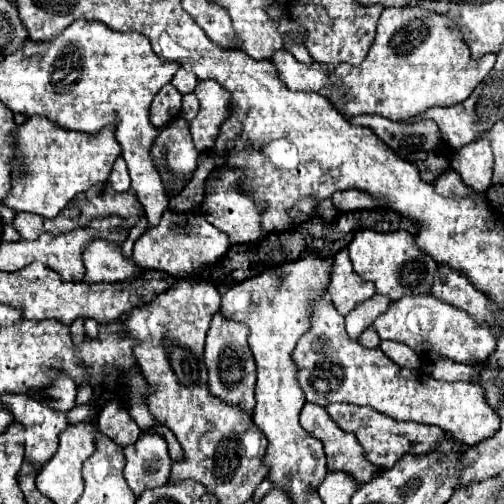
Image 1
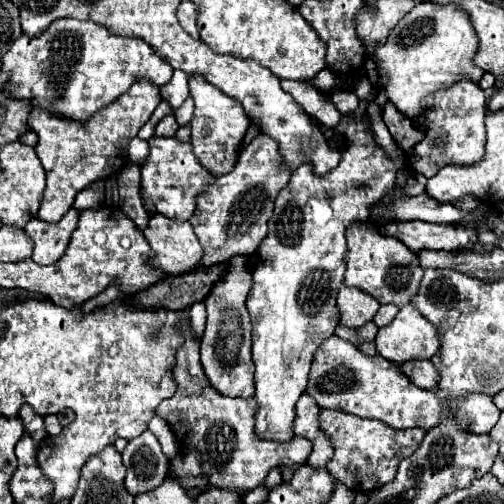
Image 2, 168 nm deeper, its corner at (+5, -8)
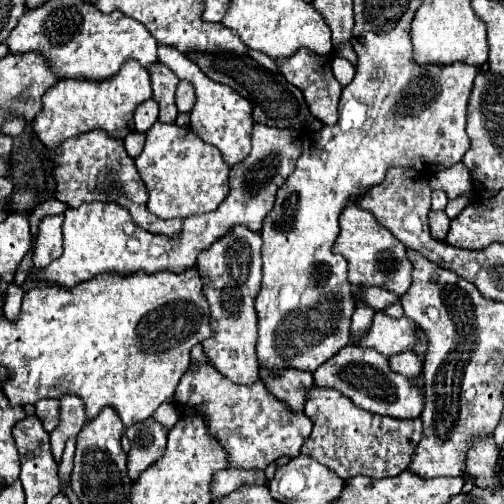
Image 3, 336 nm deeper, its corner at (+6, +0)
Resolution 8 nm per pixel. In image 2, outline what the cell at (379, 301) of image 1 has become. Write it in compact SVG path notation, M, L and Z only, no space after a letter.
M386 304L386 306L380 306L380 310L376 312L376 316L374 316L374 324L380 328L380 326L386 326L386 324L390 324L394 318L396 318L396 314L398 314L398 306L394 306L394 304Z

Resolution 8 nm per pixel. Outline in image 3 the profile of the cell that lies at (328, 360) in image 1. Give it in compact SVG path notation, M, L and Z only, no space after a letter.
M347 344L337 352L337 356L329 358L313 372L315 386L333 388L343 396L351 398L351 402L367 412L385 414L391 418L417 418L421 408L425 406L425 396L419 386L415 386L409 378L393 372L389 368L389 360L377 350Z

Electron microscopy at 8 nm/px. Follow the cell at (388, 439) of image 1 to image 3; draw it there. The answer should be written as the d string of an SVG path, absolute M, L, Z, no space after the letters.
M313 386L309 390L303 412L313 422L313 432L303 444L301 454L307 454L323 466L331 468L343 480L359 474L369 478L397 476L407 468L409 458L417 442L421 440L421 418L397 420L381 414L371 414L357 408L347 396L331 388Z

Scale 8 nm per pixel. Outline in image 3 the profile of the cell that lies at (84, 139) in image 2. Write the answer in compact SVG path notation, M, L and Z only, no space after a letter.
M127 60L121 72L105 82L85 82L85 80L61 80L43 96L43 110L33 120L33 130L39 140L49 148L59 148L67 138L73 138L91 130L105 130L109 136L123 140L127 134L135 132L133 112L135 108L149 100L151 80L147 68L135 60Z

